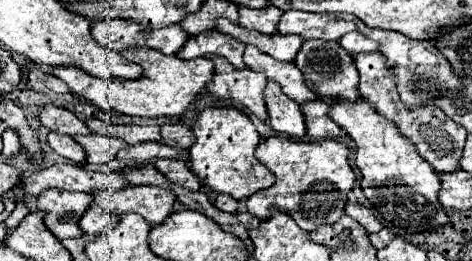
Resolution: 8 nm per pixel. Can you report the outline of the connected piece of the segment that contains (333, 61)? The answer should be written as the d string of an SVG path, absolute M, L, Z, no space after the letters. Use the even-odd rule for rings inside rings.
M305 40L301 52L297 54L295 66L303 72L307 86L317 92L319 96L329 98L341 98L349 102L359 100L359 72L355 68L355 62L345 48L341 48L339 42L325 42L325 40Z

